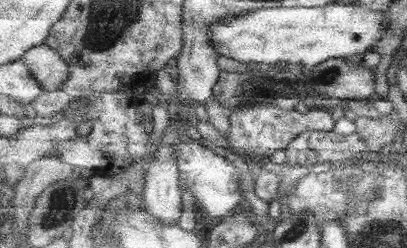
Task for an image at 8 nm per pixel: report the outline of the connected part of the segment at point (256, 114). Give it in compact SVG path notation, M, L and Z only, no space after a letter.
M255 101L247 103L235 109L229 115L230 128L226 142L230 150L238 155L260 156L275 154L277 150L287 148L289 142L300 137L308 131L329 132L334 131L336 126L335 118L331 116L331 110L322 108L312 108L306 112L293 110L283 110L273 103Z

